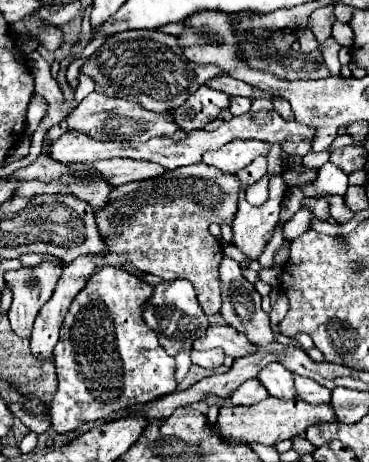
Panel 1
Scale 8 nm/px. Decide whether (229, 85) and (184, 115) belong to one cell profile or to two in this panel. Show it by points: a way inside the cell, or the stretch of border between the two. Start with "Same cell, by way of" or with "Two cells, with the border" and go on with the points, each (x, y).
Two cells, with the border (205, 85), (209, 86), (210, 88), (213, 88), (214, 90), (225, 92), (226, 94), (229, 94), (233, 97)

